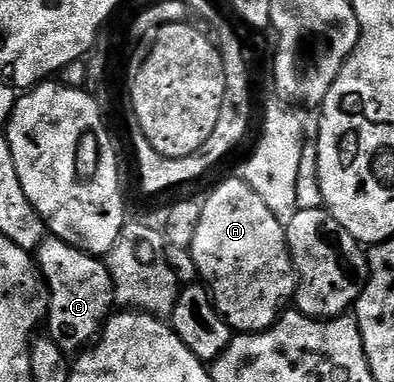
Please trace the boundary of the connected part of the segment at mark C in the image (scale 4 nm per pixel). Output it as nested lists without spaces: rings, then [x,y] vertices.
[[[47,237],[39,245],[36,262],[46,280],[48,292],[44,320],[44,327],[50,330],[47,331],[48,338],[56,341],[56,345],[68,353],[78,353],[89,348],[102,334],[102,325],[110,318],[115,306],[114,282],[110,270],[99,256],[53,237]]]

